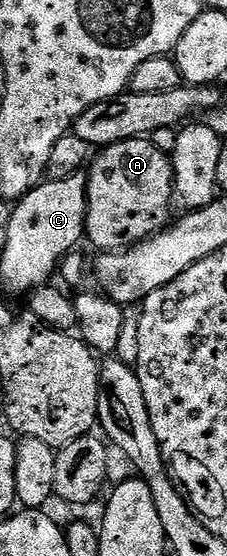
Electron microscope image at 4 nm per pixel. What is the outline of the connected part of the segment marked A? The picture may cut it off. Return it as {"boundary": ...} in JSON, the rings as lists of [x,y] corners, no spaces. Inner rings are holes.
{"boundary":[[[134,137],[128,141],[122,141],[121,143],[102,146],[102,148],[94,154],[93,160],[90,162],[87,178],[87,228],[85,230],[85,237],[88,242],[91,240],[92,243],[96,245],[96,250],[114,251],[116,249],[128,249],[131,245],[136,245],[138,241],[143,241],[147,237],[152,237],[154,233],[161,232],[162,229],[166,229],[167,226],[171,224],[173,214],[171,214],[171,209],[167,204],[170,203],[171,196],[174,198],[177,193],[173,161],[168,154],[158,150],[149,139]]]}

